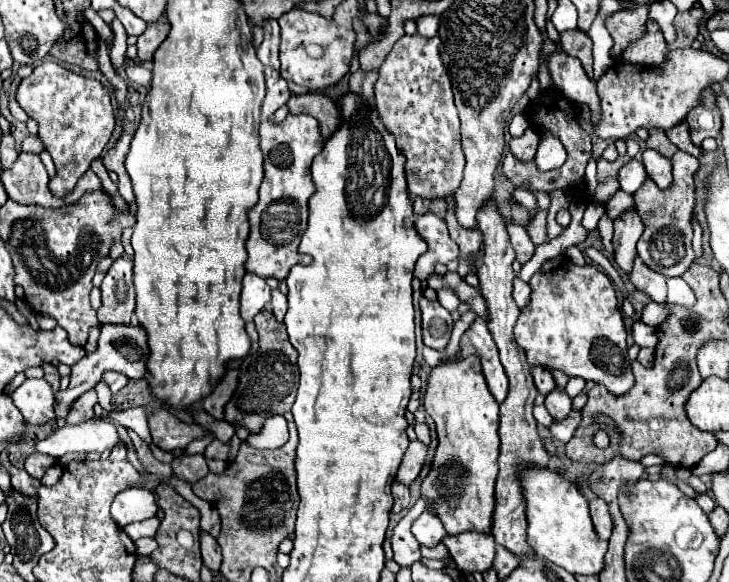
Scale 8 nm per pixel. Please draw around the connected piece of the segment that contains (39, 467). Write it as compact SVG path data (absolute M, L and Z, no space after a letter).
M33 453L33 455L29 455L27 461L25 461L25 471L27 471L33 479L41 479L43 473L45 473L51 465L55 465L55 461L57 461L55 457L41 455L41 453Z

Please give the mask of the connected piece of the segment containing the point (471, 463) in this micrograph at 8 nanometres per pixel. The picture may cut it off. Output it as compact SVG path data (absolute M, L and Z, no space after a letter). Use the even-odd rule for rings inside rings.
M479 357L439 361L429 373L421 403L433 417L439 439L429 475L421 483L421 499L425 499L427 511L441 519L449 535L465 531L489 533L495 507L493 487L499 471L499 403L491 399ZM431 503L435 503L435 511L431 511Z

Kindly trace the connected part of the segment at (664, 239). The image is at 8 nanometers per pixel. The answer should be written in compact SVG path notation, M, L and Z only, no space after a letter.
M677 151L673 155L673 183L667 189L659 189L649 177L643 185L633 193L639 217L645 223L645 231L637 243L637 253L647 267L665 275L665 277L681 277L689 265L695 261L695 251L691 247L693 227L693 173L697 171L699 161L689 153Z

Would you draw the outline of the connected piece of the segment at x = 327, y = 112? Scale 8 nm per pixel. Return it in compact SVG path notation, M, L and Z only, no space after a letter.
M307 93L307 95L293 95L287 101L289 113L291 115L299 115L299 113L307 113L311 117L315 117L319 121L319 129L323 139L329 139L329 135L339 127L341 119L339 119L339 109L333 103L331 97L323 95L323 93Z

